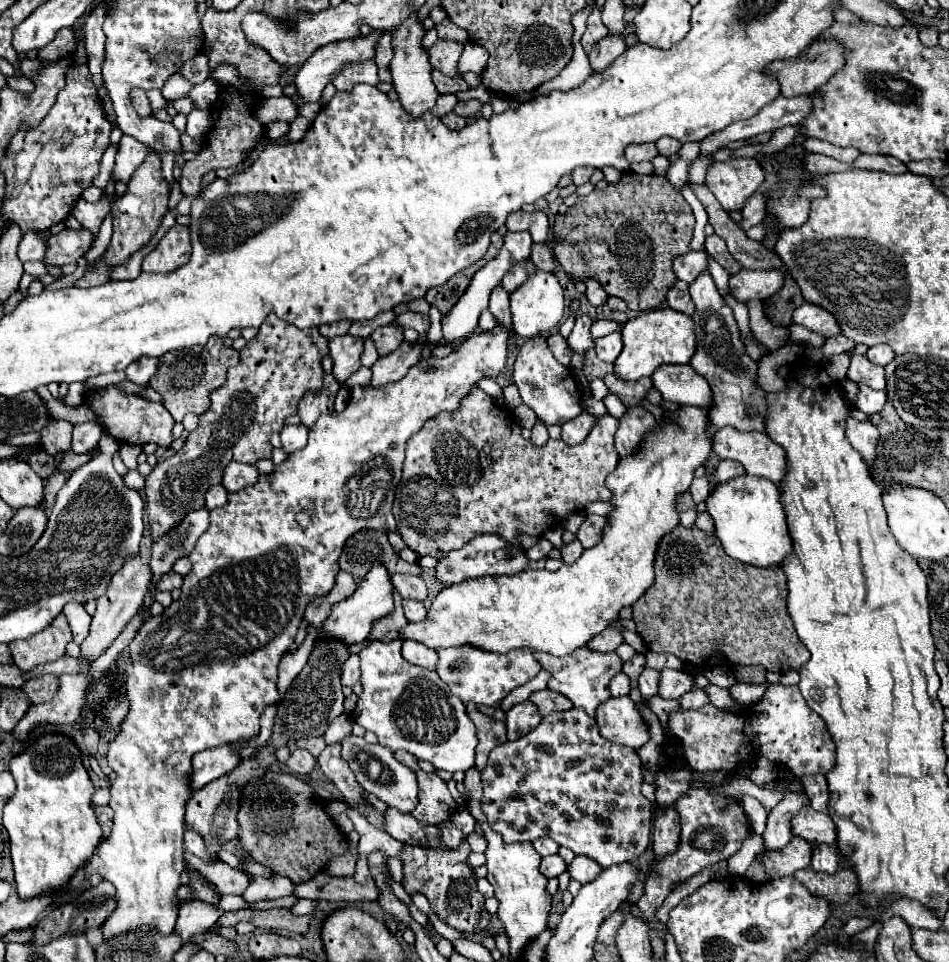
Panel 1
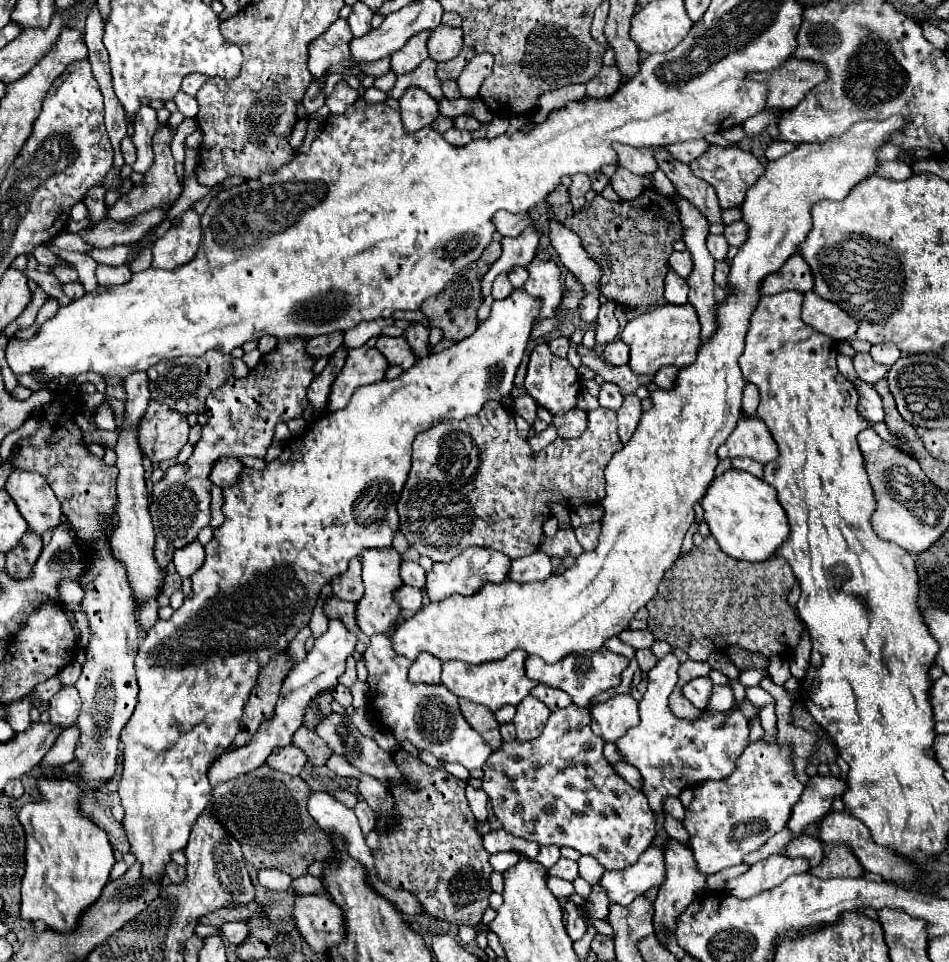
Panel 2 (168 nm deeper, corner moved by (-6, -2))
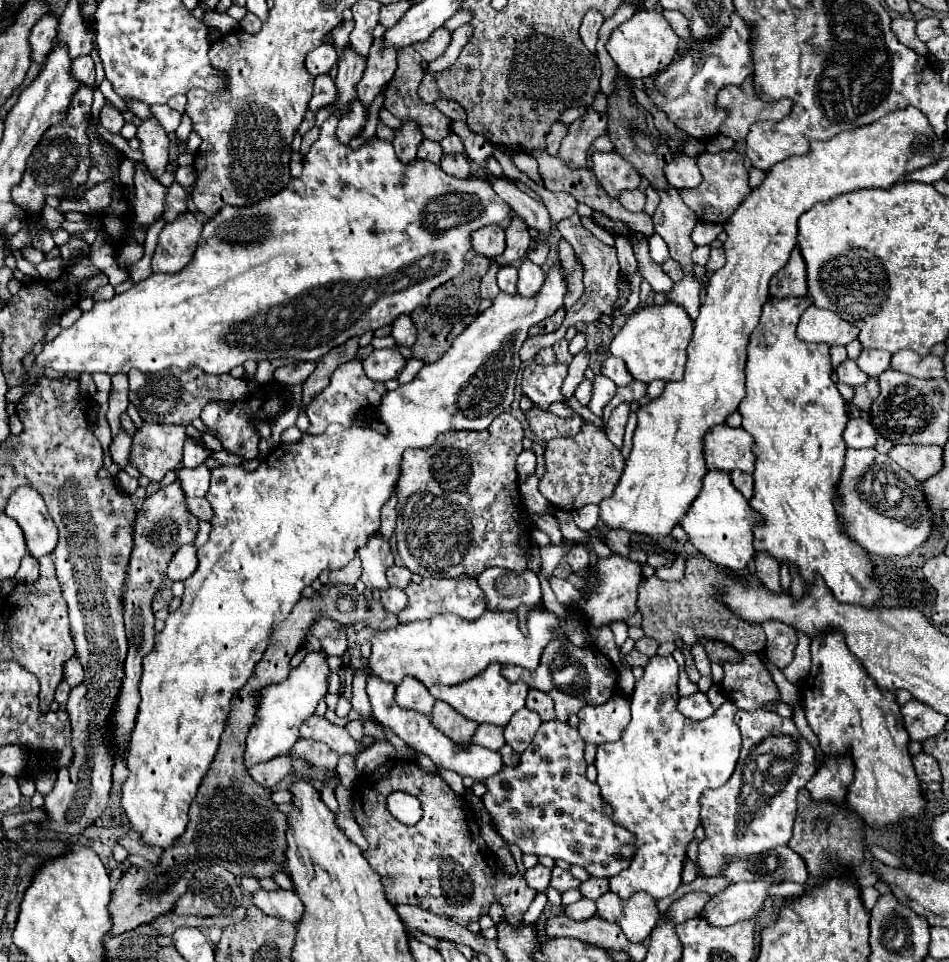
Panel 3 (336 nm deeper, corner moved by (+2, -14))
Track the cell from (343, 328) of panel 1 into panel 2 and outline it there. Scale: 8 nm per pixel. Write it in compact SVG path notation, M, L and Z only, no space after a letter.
M332 332L332 334L324 334L324 336L316 336L312 340L308 340L308 354L312 356L326 356L326 354L334 354L340 344L342 344L344 332Z

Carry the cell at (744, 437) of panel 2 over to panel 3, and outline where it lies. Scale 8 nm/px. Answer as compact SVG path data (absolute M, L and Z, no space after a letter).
M728 424L712 426L704 434L704 460L708 468L720 468L726 472L742 470L754 472L752 436L744 428L730 428Z

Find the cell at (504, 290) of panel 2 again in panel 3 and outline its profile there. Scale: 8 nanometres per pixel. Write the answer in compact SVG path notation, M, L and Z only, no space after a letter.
M490 260L490 268L488 268L486 276L484 276L482 282L480 282L480 296L482 296L482 298L494 300L496 294L500 292L498 284L496 284L496 272L498 272L498 270L500 270L500 266L498 266L494 260Z

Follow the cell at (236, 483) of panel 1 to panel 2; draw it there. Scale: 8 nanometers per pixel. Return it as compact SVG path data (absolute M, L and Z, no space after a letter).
M220 458L216 466L212 468L212 484L220 488L228 488L240 482L240 476L244 472L244 464L236 458Z

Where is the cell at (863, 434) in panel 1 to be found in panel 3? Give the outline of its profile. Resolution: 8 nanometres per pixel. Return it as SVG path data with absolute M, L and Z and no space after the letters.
M874 448L846 450L846 464L836 484L838 522L844 522L850 540L874 556L908 556L932 530L932 512L924 502L920 482L886 454Z

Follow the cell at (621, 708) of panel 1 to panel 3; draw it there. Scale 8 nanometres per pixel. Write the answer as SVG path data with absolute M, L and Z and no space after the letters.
M616 694L600 706L584 706L578 712L578 718L578 732L584 742L592 742L596 746L616 742L630 722L630 702L622 694Z

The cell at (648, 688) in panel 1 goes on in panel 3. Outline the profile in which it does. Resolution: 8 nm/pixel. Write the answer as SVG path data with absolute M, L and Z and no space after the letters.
M652 656L644 668L644 676L636 680L634 694L630 696L632 720L624 728L624 734L614 744L600 744L594 766L598 770L596 784L606 806L612 808L612 822L630 830L636 838L636 854L630 860L628 870L610 878L610 890L620 898L630 898L634 892L644 890L656 900L676 892L682 882L682 868L686 860L686 848L694 840L694 830L700 824L700 798L708 788L718 788L732 776L742 738L732 722L738 712L732 702L724 702L712 718L702 722L690 720L676 710L678 704L678 664L672 656Z

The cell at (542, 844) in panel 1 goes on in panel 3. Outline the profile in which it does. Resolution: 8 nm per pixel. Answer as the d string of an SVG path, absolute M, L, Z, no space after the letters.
M538 864L538 866L530 868L530 870L526 870L524 880L528 882L528 886L530 886L532 890L544 892L544 890L550 886L550 870L548 870L546 866Z

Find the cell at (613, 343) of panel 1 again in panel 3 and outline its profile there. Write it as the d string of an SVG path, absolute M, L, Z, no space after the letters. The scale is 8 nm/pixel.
M608 356L604 362L602 362L602 374L608 376L618 388L620 386L628 386L634 378L628 374L628 368L624 366L624 362L620 362L620 358L616 356Z

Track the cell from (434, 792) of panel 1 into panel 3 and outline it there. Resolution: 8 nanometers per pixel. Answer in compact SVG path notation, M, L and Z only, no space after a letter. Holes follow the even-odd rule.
M394 758L392 762L386 762L372 772L362 772L352 790L352 812L370 844L364 856L368 864L382 876L382 886L390 904L416 904L422 910L446 916L460 926L468 926L470 922L480 920L480 916L488 914L490 906L497 901L508 922L518 924L532 904L536 892L526 886L520 874L506 874L498 864L498 856L488 848L483 838L472 836L475 832L471 826L478 824L474 822L472 814L468 814L468 810L460 804L468 804L468 800L456 794L438 774L428 774L426 770L422 770L414 758ZM396 790L408 792L420 800L424 810L422 822L418 822L416 826L404 826L390 816L390 812L386 810L386 796Z

